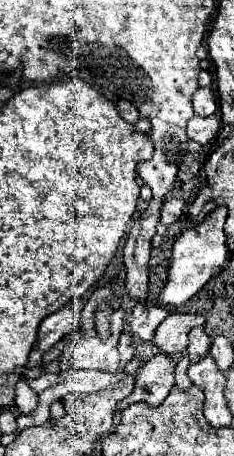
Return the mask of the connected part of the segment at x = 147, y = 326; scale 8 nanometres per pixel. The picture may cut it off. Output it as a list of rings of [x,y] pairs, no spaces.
[[[136,304],[134,310],[128,316],[128,326],[132,328],[132,336],[150,342],[154,338],[156,328],[160,326],[160,322],[168,316],[170,312],[164,306],[156,306],[156,304]]]

